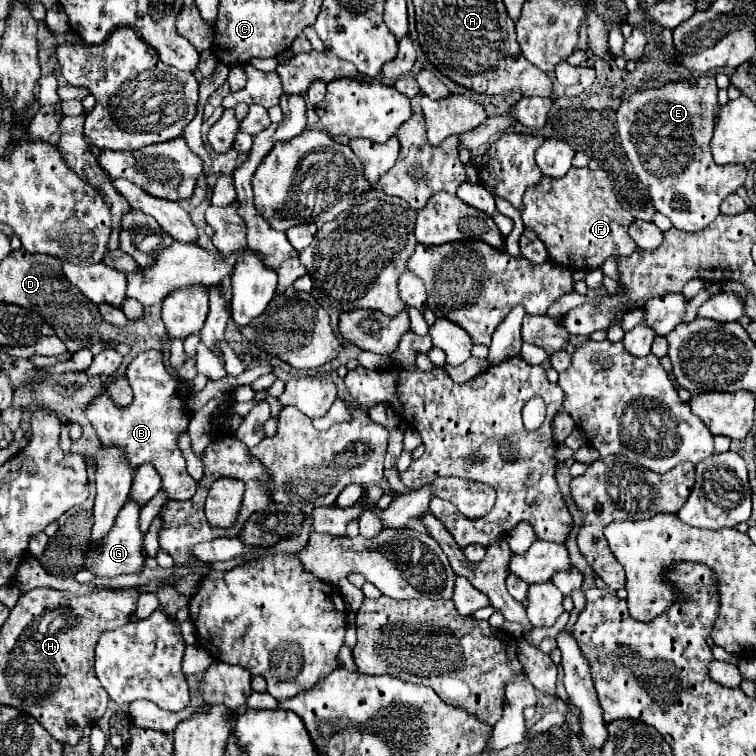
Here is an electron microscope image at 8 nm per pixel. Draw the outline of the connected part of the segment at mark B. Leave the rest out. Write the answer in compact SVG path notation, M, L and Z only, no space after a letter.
M146 350L136 356L125 375L134 392L132 404L116 406L110 394L102 392L102 396L86 408L86 418L94 426L102 444L114 444L126 450L126 458L134 468L144 462L152 462L162 476L162 490L168 492L170 500L190 500L196 492L196 480L188 474L184 456L176 444L176 436L188 428L186 404L176 396L178 382L168 374L158 350Z

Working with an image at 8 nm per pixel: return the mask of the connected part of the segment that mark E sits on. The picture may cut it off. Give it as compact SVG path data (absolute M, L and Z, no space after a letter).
M698 76L696 82L666 82L656 90L640 90L626 98L616 116L618 116L618 134L622 140L622 148L626 150L628 160L634 166L636 176L648 188L652 204L658 212L670 218L674 228L694 232L706 228L718 214L720 204L726 196L734 194L746 178L746 168L742 164L718 166L710 154L710 138L714 130L714 116L718 102L718 86L714 76Z

